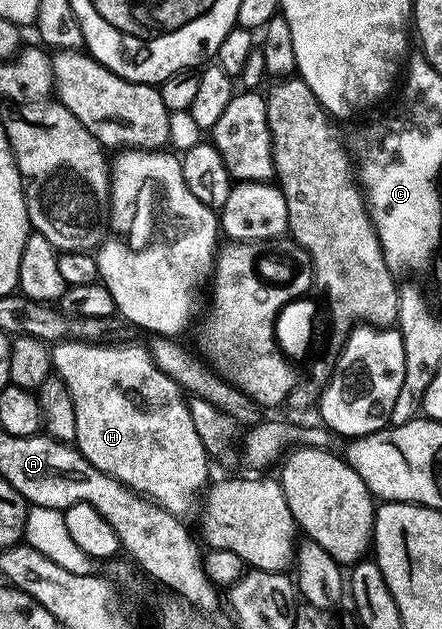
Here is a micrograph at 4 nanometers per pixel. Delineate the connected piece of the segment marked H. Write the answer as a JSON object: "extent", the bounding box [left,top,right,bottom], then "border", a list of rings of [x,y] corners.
{"extent":[51,342,209,517],"border":[[[60,342],[51,349],[55,375],[66,382],[70,398],[74,398],[76,415],[75,447],[102,474],[120,480],[133,492],[153,500],[161,508],[183,517],[192,504],[196,491],[209,483],[208,451],[194,430],[194,418],[190,418],[185,393],[152,360],[147,347],[108,348],[104,344]]]}

